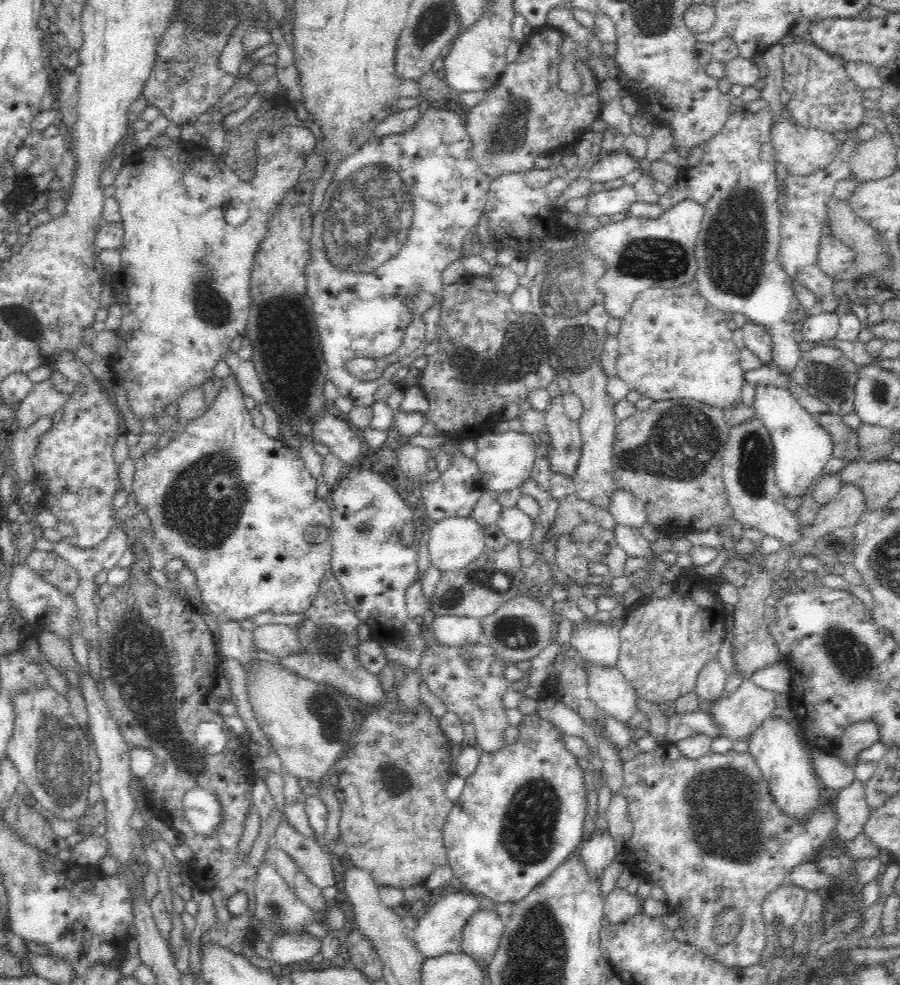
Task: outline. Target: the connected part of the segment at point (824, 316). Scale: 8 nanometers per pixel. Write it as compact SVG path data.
M815 310L799 323L804 341L823 342L834 339L839 328L840 314Z

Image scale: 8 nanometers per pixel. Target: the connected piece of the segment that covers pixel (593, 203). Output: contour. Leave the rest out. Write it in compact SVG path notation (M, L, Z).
M626 183L616 189L597 187L587 196L586 211L597 217L611 216L624 212L633 202L638 201L636 189Z

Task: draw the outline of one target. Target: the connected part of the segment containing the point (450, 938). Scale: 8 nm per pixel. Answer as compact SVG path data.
M464 890L439 896L438 900L430 903L417 918L416 928L412 931L412 939L418 951L425 959L436 958L446 953L455 953L461 950L461 936L468 918L480 910L480 898Z

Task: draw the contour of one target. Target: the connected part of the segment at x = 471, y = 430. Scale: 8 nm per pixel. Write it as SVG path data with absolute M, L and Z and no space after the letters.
M465 275L460 278L454 284L444 284L442 298L436 298L430 296L429 293L422 292L416 296L416 308L432 308L432 306L438 305L440 307L440 324L439 330L437 331L438 342L440 342L440 350L433 356L428 357L428 364L421 370L419 384L417 388L422 390L429 400L429 406L424 410L425 419L429 422L434 422L436 426L436 435L443 436L450 440L459 440L460 442L464 439L476 439L478 436L482 436L484 432L496 428L497 416L503 409L504 404L509 400L516 400L518 402L524 401L528 394L534 389L546 388L552 380L557 378L555 369L551 366L550 361L550 346L548 346L549 335L547 334L547 328L543 321L536 315L530 312L517 312L511 308L510 296L508 293L500 293L494 289L492 281L488 276L474 276Z

